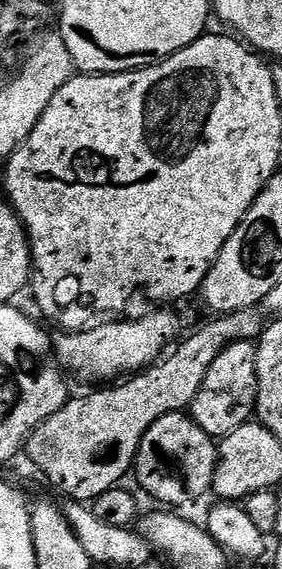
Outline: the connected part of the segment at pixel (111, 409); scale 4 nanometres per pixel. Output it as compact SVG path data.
M254 309L212 317L212 322L189 335L187 342L180 341L175 351L172 349L154 366L128 377L122 384L112 385L115 386L112 390L99 390L84 398L72 397L27 437L25 458L27 454L28 460L57 489L68 494L68 499L94 503L105 492L116 489L126 474L128 477L132 473L145 432L161 416L178 414L190 407L205 380L205 372L209 372L219 353L229 344L255 342L262 335L265 329L262 316Z

